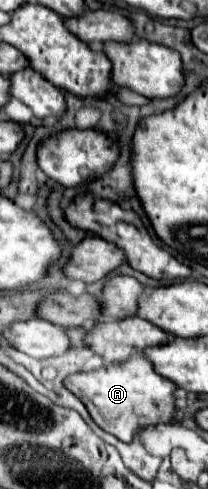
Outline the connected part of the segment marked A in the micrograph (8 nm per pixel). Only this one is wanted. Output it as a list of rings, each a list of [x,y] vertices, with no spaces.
[[[142,354],[132,356],[132,360],[124,360],[124,364],[108,364],[92,372],[72,374],[64,380],[64,386],[82,400],[92,420],[104,432],[122,442],[130,442],[134,432],[142,426],[170,422],[176,408],[176,398],[172,396],[176,386],[170,380],[156,376],[152,364]]]

